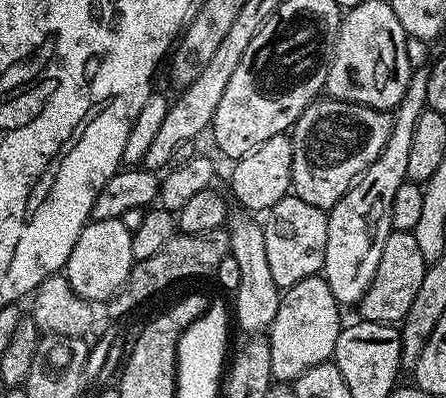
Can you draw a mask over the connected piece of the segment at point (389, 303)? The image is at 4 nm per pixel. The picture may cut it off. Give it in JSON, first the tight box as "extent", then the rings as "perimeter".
{"extent":[357,231,428,325],"perimeter":[[[390,231],[384,251],[380,253],[380,266],[376,266],[376,278],[372,278],[372,286],[368,286],[361,304],[357,305],[357,315],[363,320],[397,325],[408,314],[416,293],[420,291],[427,267],[428,261],[424,254],[420,254],[413,232]]]}

